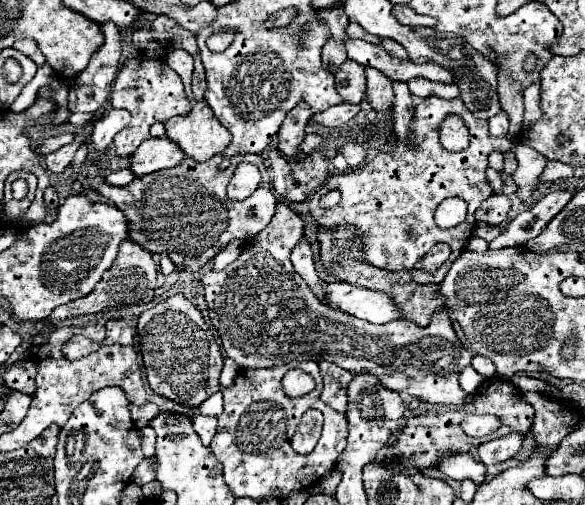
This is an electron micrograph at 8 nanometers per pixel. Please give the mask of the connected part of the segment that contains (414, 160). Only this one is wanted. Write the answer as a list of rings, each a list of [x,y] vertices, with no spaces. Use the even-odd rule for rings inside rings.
[[[437,96],[425,98],[415,108],[415,120],[411,122],[411,140],[417,148],[407,148],[395,138],[387,138],[387,144],[393,146],[393,152],[379,152],[375,154],[365,166],[357,168],[355,172],[345,172],[331,176],[313,196],[311,196],[311,214],[317,220],[317,224],[325,228],[333,228],[339,224],[353,224],[357,230],[361,230],[361,240],[365,248],[365,260],[377,268],[383,270],[409,270],[413,280],[419,284],[439,284],[443,282],[447,270],[451,268],[451,262],[459,258],[459,254],[465,250],[467,240],[471,238],[475,218],[473,212],[479,208],[483,200],[487,200],[493,194],[493,188],[487,182],[485,170],[489,166],[489,154],[491,152],[509,152],[511,142],[507,138],[491,138],[487,120],[475,118],[463,104],[461,98],[445,100]],[[457,114],[461,116],[463,124],[469,130],[469,146],[463,152],[447,152],[443,150],[439,142],[439,128],[441,122],[449,116]],[[331,190],[341,192],[341,202],[333,208],[321,208],[319,198]],[[459,196],[469,204],[469,212],[465,218],[465,226],[459,224],[455,228],[443,230],[435,224],[433,214],[437,206],[449,198]],[[445,242],[449,244],[451,256],[449,260],[437,270],[437,272],[425,272],[415,270],[413,266],[425,256],[427,250],[431,250],[435,244]]]

